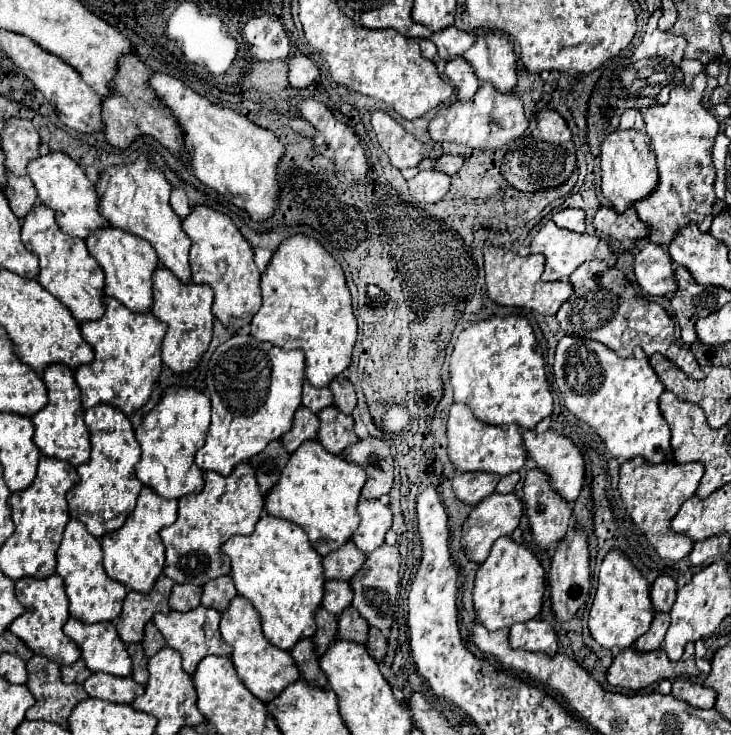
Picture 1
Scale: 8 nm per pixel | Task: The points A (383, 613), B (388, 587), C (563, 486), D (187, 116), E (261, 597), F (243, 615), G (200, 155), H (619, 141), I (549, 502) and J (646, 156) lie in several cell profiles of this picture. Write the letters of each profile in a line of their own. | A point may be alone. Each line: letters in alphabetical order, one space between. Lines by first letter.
A B
C
D G
E
F
H J
I

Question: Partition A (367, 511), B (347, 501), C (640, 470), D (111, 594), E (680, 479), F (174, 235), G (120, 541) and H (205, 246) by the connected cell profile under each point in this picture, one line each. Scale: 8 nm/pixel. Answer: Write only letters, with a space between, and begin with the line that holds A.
A
B
C E
D
F
G
H

